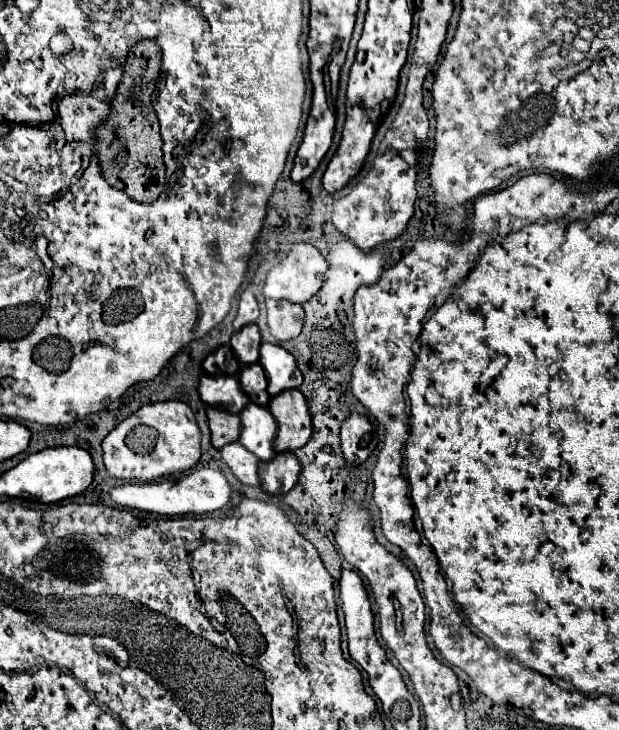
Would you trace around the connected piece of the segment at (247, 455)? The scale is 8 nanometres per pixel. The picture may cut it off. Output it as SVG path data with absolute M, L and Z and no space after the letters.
M239 442L235 444L227 444L221 450L223 460L229 464L229 468L233 470L233 474L247 486L259 486L259 464L261 460L255 458L255 454L251 454L247 448L243 448Z

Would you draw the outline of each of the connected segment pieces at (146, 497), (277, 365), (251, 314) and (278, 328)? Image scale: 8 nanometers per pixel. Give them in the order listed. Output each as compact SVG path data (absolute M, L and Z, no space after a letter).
M213 468L193 470L177 482L149 482L149 484L125 484L111 490L111 498L129 510L145 510L167 516L183 516L183 514L207 514L223 508L231 500L231 486L227 478Z
M261 344L261 358L259 364L263 364L265 376L267 376L267 392L271 396L277 396L283 390L299 388L303 382L303 376L297 368L297 362L293 354L289 354L285 348L277 344Z
M245 290L245 292L241 294L241 300L239 300L239 312L237 312L237 318L235 318L233 326L235 326L235 330L241 330L243 326L257 322L257 318L259 318L259 306L257 306L257 300L255 300L255 296L253 296L249 290Z
M267 300L267 320L269 330L277 342L297 338L303 330L305 310L301 304L291 304L287 300Z

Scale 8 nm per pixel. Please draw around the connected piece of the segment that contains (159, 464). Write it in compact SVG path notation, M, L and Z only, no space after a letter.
M179 400L155 402L125 418L103 440L103 462L111 476L147 482L193 468L201 458L201 432L193 410Z

